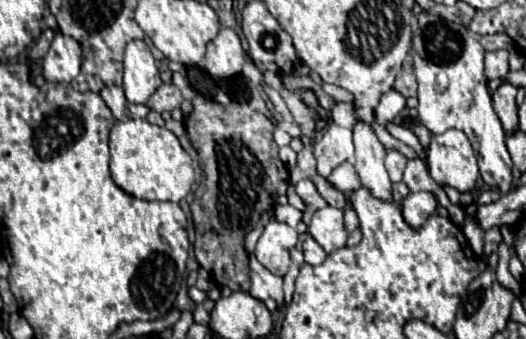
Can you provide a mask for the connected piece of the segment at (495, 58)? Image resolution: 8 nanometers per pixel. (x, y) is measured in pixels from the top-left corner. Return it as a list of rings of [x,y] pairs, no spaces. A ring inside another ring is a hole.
[[[490,51],[486,53],[486,77],[502,79],[508,73],[508,51]]]

